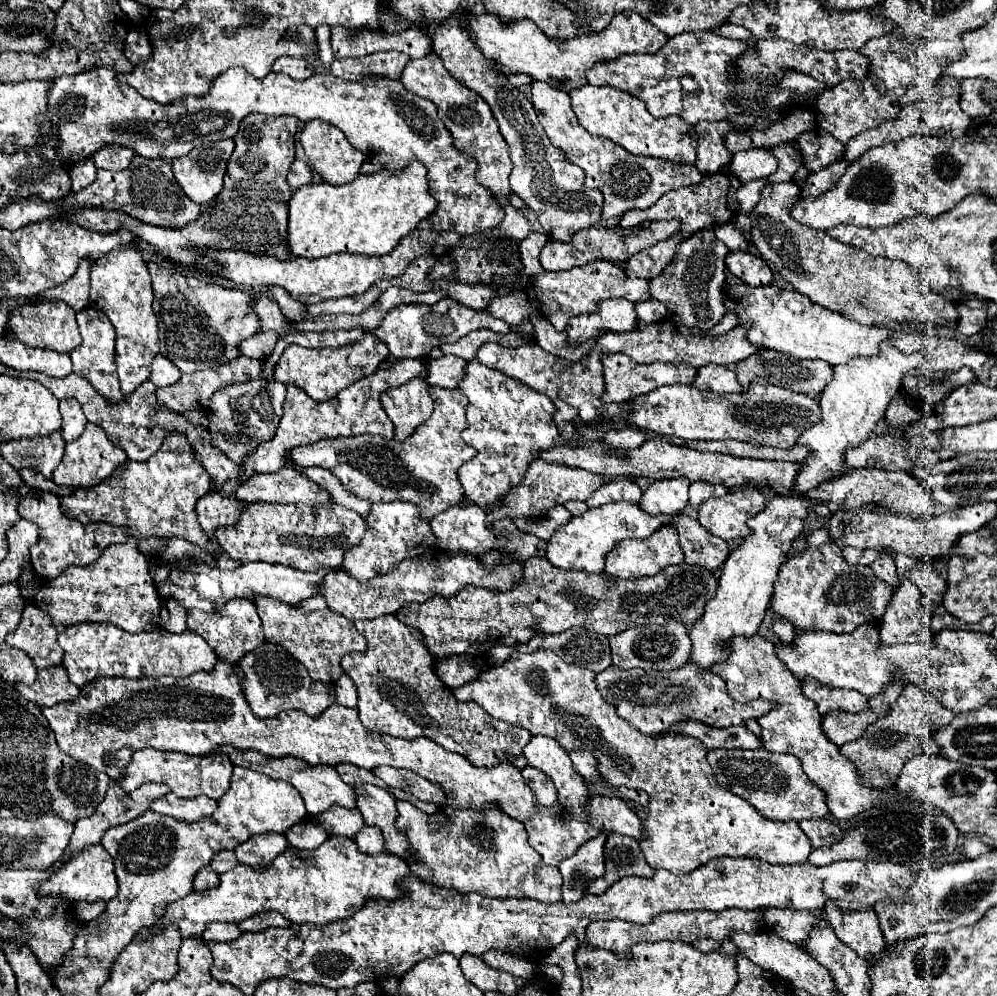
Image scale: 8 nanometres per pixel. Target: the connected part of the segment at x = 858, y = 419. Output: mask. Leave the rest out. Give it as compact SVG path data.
M891 338L879 344L879 354L877 356L857 356L851 358L845 366L835 366L833 380L827 384L827 388L821 392L821 420L819 424L811 426L809 430L803 430L799 444L811 448L811 456L807 458L805 464L801 464L801 472L797 476L797 490L809 490L815 488L817 484L835 478L845 470L845 448L847 446L857 446L863 440L869 438L873 432L877 420L883 418L891 398L899 392L903 378L907 374L913 374L923 366L923 356L913 352L913 354L903 354L899 348L891 344Z

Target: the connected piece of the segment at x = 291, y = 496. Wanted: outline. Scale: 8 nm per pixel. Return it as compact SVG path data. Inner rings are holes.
M289 466L275 474L255 474L249 478L235 496L243 502L281 502L297 504L305 502L309 506L331 504L331 494L307 478L301 478Z

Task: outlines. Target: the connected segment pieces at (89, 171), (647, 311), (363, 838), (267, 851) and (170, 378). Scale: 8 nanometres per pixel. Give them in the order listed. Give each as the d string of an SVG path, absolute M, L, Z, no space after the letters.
M87 158L83 162L77 162L69 170L69 176L71 176L71 190L77 192L83 186L87 186L87 182L95 180L95 164L91 162L91 158Z
M647 300L647 302L637 302L635 304L637 318L643 322L659 322L665 318L667 310L659 300Z
M365 826L361 830L361 834L355 838L357 846L361 852L365 854L379 854L385 852L385 844L383 844L383 834L377 826Z
M263 834L263 836L251 836L247 842L239 844L235 848L237 860L243 864L255 864L255 866L269 866L277 854L281 854L287 848L287 840L283 834Z
M157 354L155 360L153 360L151 382L153 382L157 388L163 388L163 386L171 386L171 384L175 384L179 378L181 378L181 370L175 368L175 364L169 362L165 356Z

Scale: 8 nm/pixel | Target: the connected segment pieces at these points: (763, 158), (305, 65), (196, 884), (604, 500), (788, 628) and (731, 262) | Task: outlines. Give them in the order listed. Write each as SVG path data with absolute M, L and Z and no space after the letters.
M751 148L751 150L741 150L733 156L729 170L735 174L741 182L749 182L755 178L767 178L777 170L777 158L773 156L771 148Z
M283 56L273 64L273 72L285 72L295 80L305 80L305 78L311 78L315 74L315 68L303 58Z
M207 866L207 868L203 868L203 870L197 872L197 876L195 876L195 880L193 880L193 890L195 890L195 892L205 892L205 890L215 888L217 884L219 884L219 874L213 872L213 870Z
M617 478L617 480L609 480L607 484L601 486L601 490L597 490L595 494L591 494L591 498L587 500L587 506L603 506L609 502L631 502L631 504L639 504L641 500L641 488L627 478Z
M775 618L773 630L775 630L775 634L779 636L779 640L783 640L783 642L791 642L791 640L795 638L795 628L793 628L793 624L787 622L787 620L783 620L783 618Z
M731 252L725 258L727 268L751 286L767 286L773 282L773 272L765 260L749 252Z

